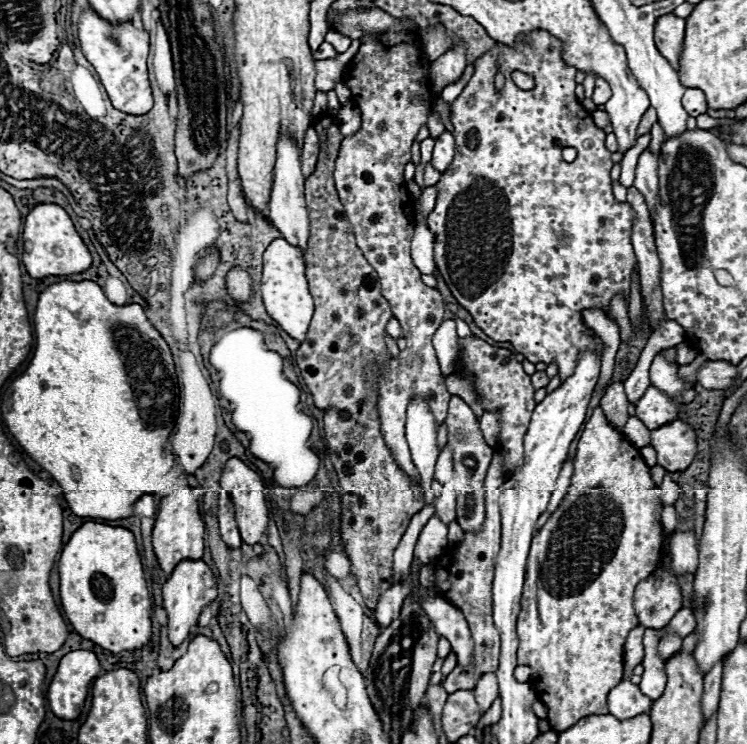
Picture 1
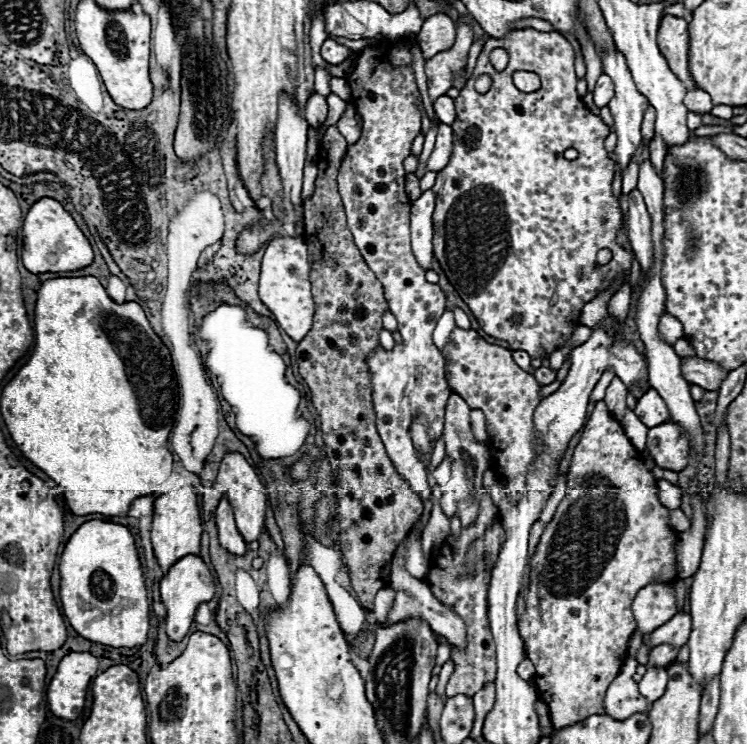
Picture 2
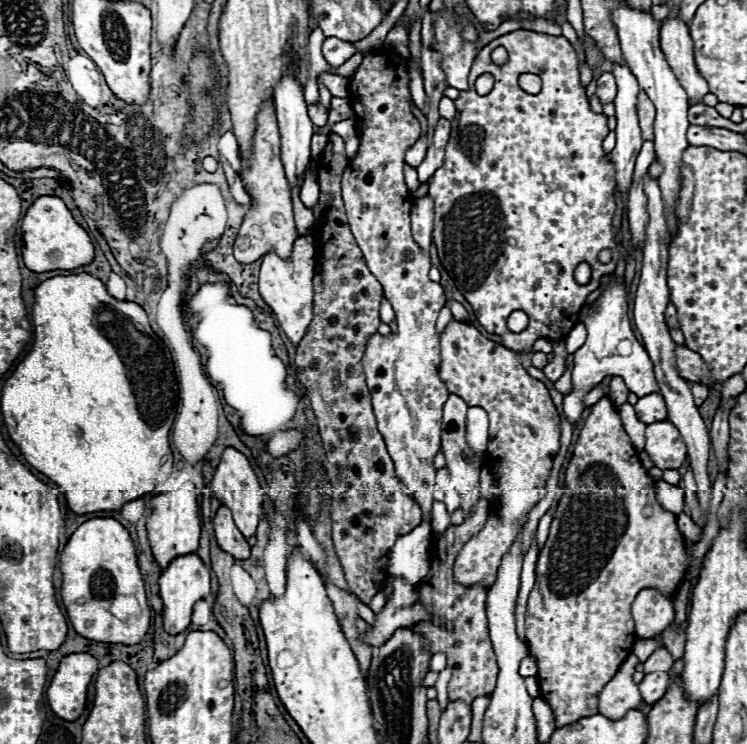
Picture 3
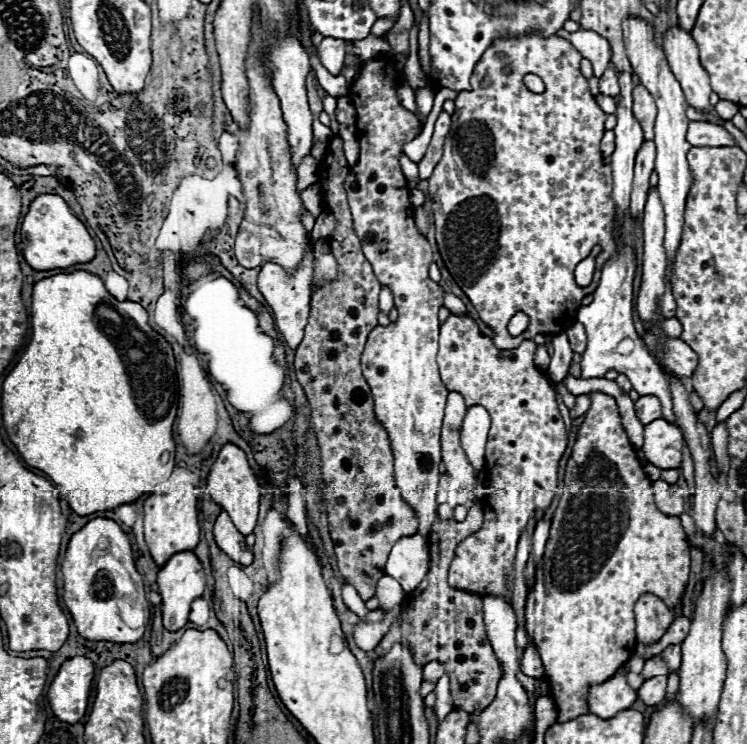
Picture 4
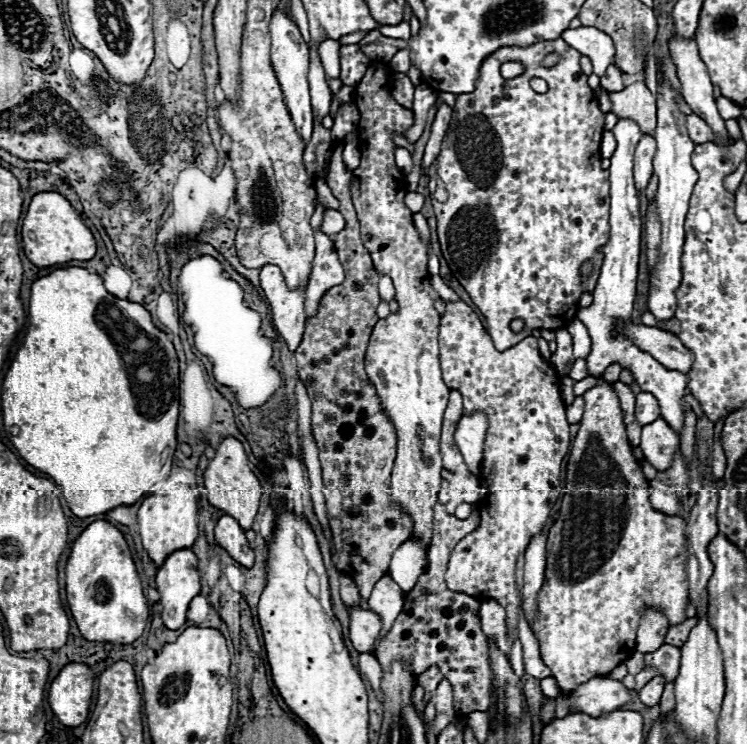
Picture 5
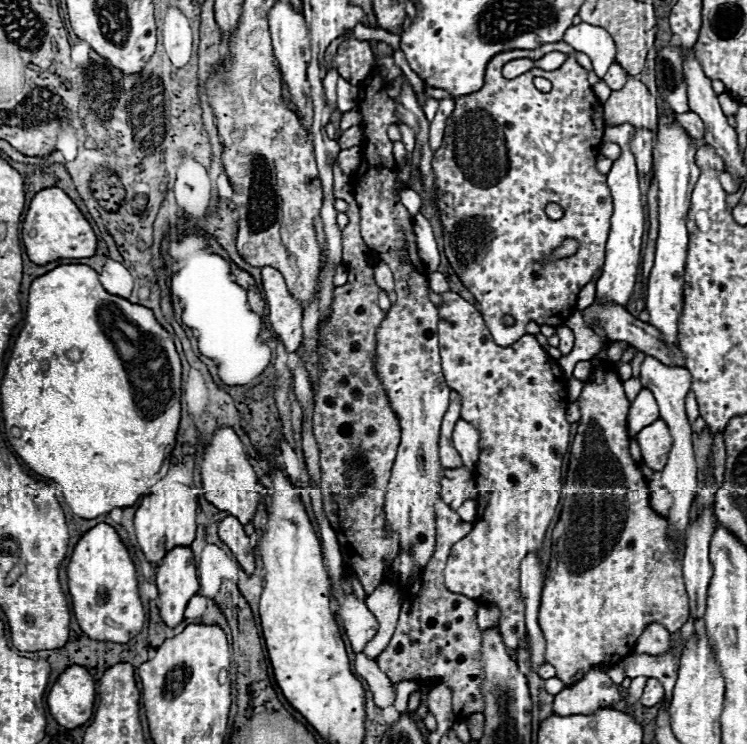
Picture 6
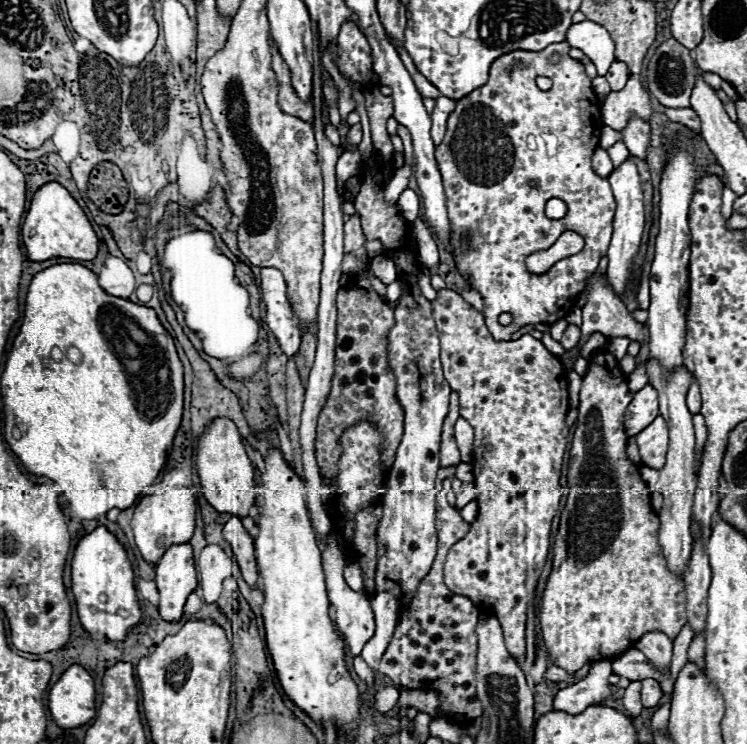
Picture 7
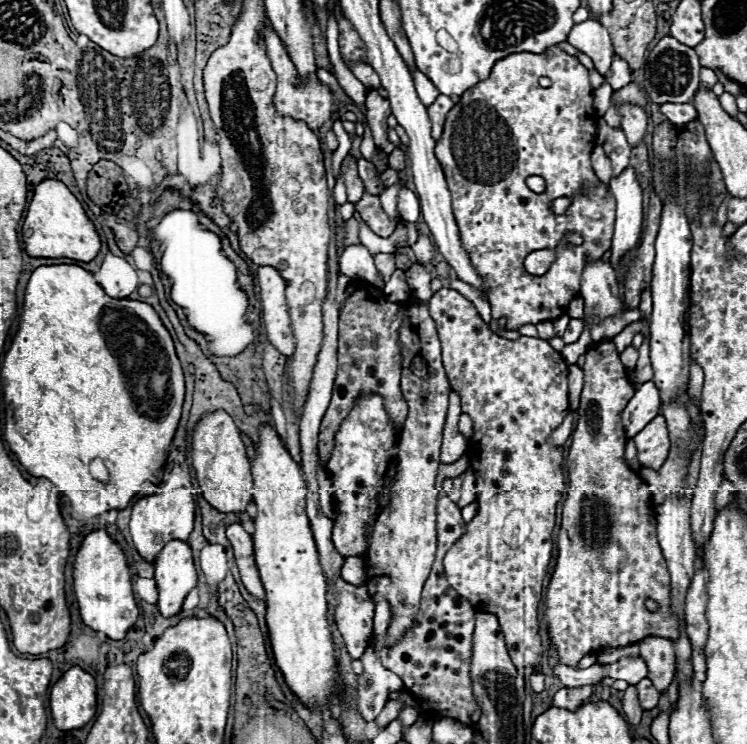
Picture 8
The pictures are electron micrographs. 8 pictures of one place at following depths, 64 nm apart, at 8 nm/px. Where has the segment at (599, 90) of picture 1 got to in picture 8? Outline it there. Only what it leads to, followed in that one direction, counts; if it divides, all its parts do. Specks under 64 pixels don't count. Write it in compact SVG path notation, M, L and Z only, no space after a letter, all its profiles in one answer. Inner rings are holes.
M616 56L614 62L612 62L610 72L608 72L604 78L606 78L606 82L612 86L612 90L620 90L622 86L630 84L630 80L632 80L632 70L628 68L628 62L626 62L626 60L622 60L622 58Z

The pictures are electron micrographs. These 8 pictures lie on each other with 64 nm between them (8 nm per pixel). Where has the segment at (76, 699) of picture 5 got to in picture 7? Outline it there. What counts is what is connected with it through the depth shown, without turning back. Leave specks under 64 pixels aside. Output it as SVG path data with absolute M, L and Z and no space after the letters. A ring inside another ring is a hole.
M78 664L70 666L50 688L48 708L60 728L74 728L96 716L94 680Z

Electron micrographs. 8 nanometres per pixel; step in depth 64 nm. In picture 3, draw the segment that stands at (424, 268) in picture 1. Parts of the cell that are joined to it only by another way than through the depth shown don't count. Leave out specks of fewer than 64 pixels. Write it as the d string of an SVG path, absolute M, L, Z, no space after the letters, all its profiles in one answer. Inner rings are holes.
M430 196L418 198L412 204L412 238L422 252L430 250L432 244L432 220L434 220L434 200Z

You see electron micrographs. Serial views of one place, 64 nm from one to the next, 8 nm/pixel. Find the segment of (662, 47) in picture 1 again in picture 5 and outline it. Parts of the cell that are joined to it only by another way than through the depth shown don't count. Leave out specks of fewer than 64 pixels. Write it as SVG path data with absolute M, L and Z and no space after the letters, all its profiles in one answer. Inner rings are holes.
M674 34L670 40L668 40L668 52L670 52L670 58L676 66L676 76L680 80L680 86L682 86L682 96L686 100L686 104L694 110L694 114L698 114L702 120L708 122L708 126L718 134L718 136L724 136L726 140L724 142L716 142L718 146L730 146L730 134L726 132L726 126L724 126L724 120L720 118L718 114L718 108L716 108L716 102L714 102L714 96L712 96L712 82L710 82L710 76L706 72L706 66L704 62L700 60L700 54L698 54L698 46L692 38L682 38L680 34Z

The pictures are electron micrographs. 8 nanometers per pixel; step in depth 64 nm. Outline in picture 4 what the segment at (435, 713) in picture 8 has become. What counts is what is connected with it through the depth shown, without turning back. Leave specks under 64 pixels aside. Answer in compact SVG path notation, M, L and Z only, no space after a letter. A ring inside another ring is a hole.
M474 502L468 510L466 520L462 522L440 522L436 518L430 530L430 570L426 578L410 592L408 610L402 614L400 622L392 626L392 630L382 638L376 646L376 654L382 656L394 642L408 642L416 660L420 664L428 664L432 660L440 660L444 664L446 674L450 676L450 696L454 706L474 712L478 706L486 708L496 694L496 684L502 676L500 664L492 652L492 646L486 638L484 630L484 614L482 614L482 596L470 594L466 590L454 590L448 586L448 568L454 558L454 550L458 542L466 536L478 532L484 522L482 502Z

